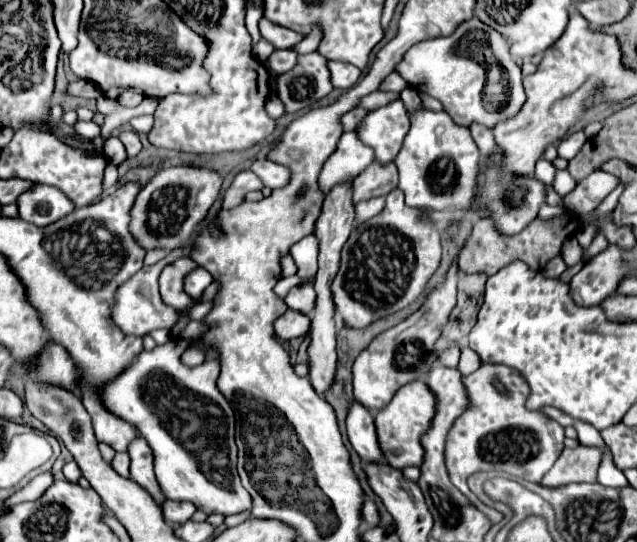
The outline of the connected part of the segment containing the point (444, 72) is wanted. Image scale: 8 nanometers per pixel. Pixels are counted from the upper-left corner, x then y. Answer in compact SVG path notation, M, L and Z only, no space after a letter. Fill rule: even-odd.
M478 18L462 22L456 28L456 32L448 38L432 38L418 42L406 52L404 60L398 64L396 70L404 76L404 80L410 86L438 98L444 110L460 126L470 126L472 122L478 122L492 128L500 120L514 116L526 102L520 66L516 66L514 58L510 56L510 44L494 28L486 26L484 22L478 22ZM482 50L490 50L492 60L498 62L502 78L506 80L506 94L484 94L490 58L478 56L478 52L482 54Z

